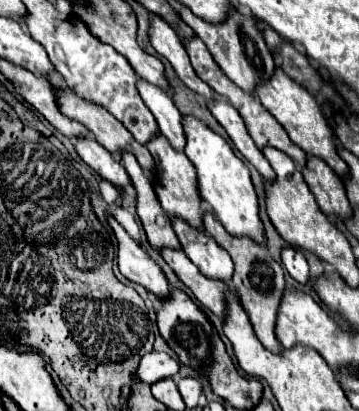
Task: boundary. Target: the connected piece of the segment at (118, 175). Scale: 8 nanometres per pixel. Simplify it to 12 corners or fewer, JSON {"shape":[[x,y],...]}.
{"shape":[[78,137],[74,149],[102,179],[130,183],[124,167],[94,137]]}

